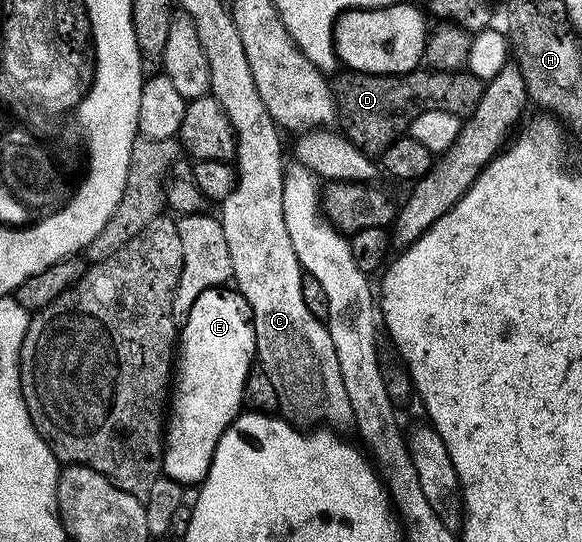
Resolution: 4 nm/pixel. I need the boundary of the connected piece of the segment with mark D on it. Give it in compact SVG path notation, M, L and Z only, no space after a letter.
M350 70L341 73L338 73L335 76L338 77L331 82L333 105L337 112L335 120L340 126L338 129L342 137L370 156L380 155L394 138L408 129L413 118L424 111L448 112L462 120L468 118L475 110L475 105L478 104L484 90L484 83L466 71L458 74L443 74L437 71L416 70L402 75L362 74Z

